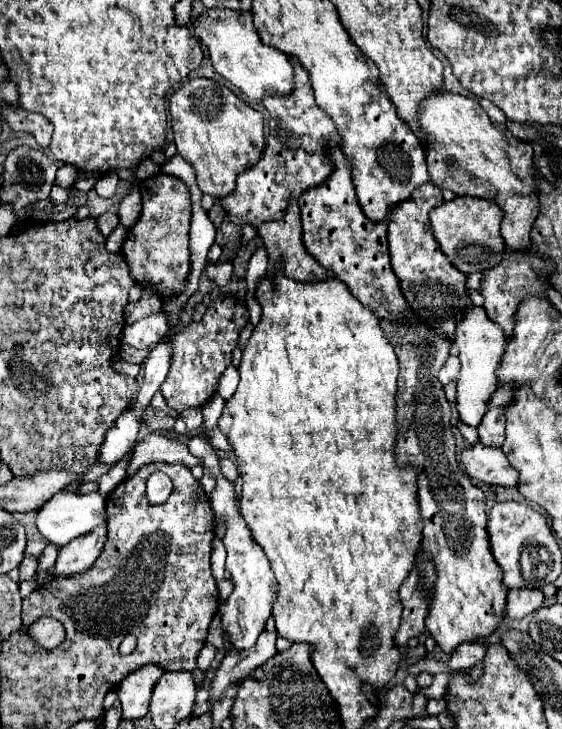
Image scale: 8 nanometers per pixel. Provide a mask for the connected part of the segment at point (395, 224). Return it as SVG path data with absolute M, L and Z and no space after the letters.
M424 184L412 192L412 196L396 204L388 216L388 244L390 244L390 258L396 276L400 278L402 292L410 304L410 308L420 314L420 318L430 324L432 328L440 328L450 340L454 336L454 326L458 316L466 308L474 304L466 296L466 276L452 268L450 260L438 248L428 224L428 212L442 204L442 192L434 184Z

